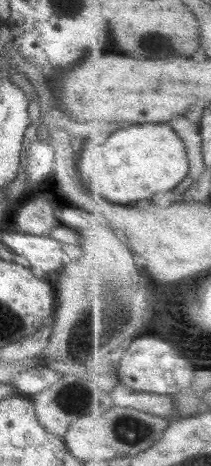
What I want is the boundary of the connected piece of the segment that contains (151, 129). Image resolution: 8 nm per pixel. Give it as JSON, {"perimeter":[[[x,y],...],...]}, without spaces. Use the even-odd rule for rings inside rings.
{"perimeter":[[[161,122],[161,123],[143,123],[143,124],[135,124],[135,126],[131,126],[131,128],[123,127],[123,130],[109,130],[109,132],[105,132],[105,134],[111,134],[111,138],[109,140],[104,140],[103,144],[99,142],[87,143],[83,146],[82,150],[79,154],[79,162],[76,162],[77,170],[79,171],[79,175],[81,175],[81,181],[83,181],[83,185],[87,186],[87,192],[93,195],[103,195],[103,197],[107,198],[111,202],[120,205],[134,205],[139,202],[139,200],[147,200],[151,198],[155,198],[159,192],[171,192],[175,190],[187,176],[190,175],[191,172],[191,159],[187,150],[187,143],[183,140],[183,137],[179,135],[177,131],[175,131],[175,127],[171,125],[171,122]]]}

